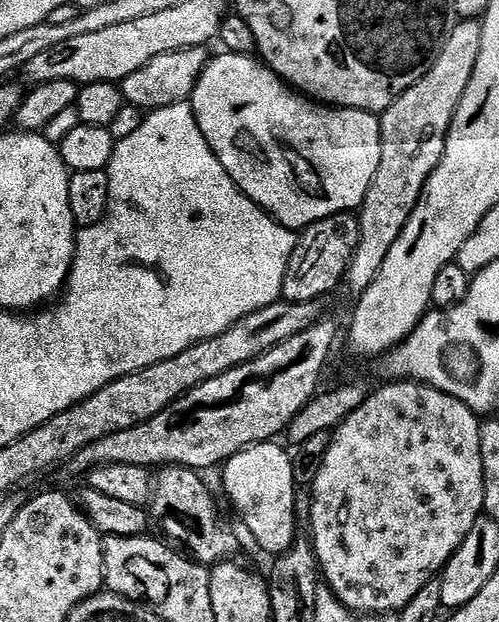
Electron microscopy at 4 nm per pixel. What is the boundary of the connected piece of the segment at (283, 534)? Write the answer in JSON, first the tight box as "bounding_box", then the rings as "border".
{"bounding_box":[222,441,297,557],"border":[[[268,441],[265,443],[254,443],[241,453],[237,453],[226,463],[222,464],[223,471],[223,491],[227,494],[229,502],[235,506],[235,511],[239,514],[241,522],[247,526],[249,534],[255,538],[255,543],[270,557],[278,557],[286,553],[292,545],[297,542],[295,535],[295,496],[297,494],[297,484],[293,477],[292,452],[286,446],[278,447],[278,442]]]}

